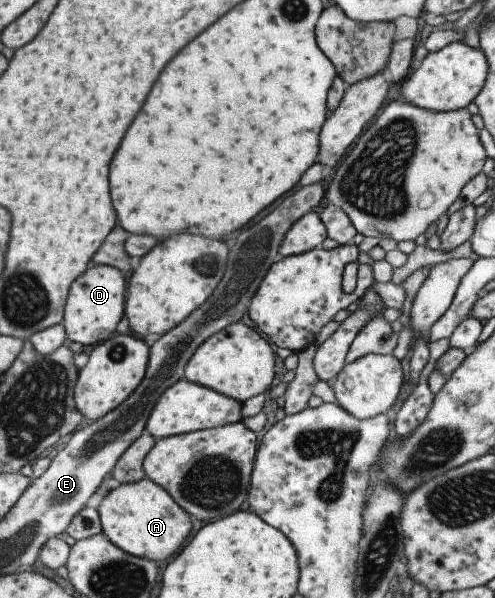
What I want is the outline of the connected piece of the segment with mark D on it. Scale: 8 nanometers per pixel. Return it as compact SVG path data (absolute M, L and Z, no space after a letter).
M97 264L87 268L78 275L69 286L64 314L60 324L64 327L67 341L81 343L81 345L95 345L105 341L115 332L115 326L124 315L124 299L126 296L126 276L110 265Z

